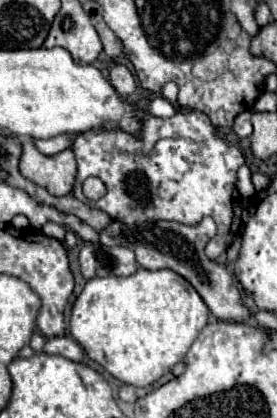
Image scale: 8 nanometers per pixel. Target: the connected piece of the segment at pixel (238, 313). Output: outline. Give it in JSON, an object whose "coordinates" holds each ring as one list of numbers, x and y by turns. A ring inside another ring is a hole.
{"coordinates":[[204,217,196,227,182,225,176,221,156,221,156,223,140,223,140,225,124,225,122,221,110,221,106,229,100,233,100,243,106,247,122,245,136,253,140,267,156,271,156,269,172,269,180,273,190,285,200,293,208,309,222,321,242,321,250,315,244,307,238,285,234,277,226,271,226,267,210,261,204,255,206,243,216,235,216,223,212,217]]}

